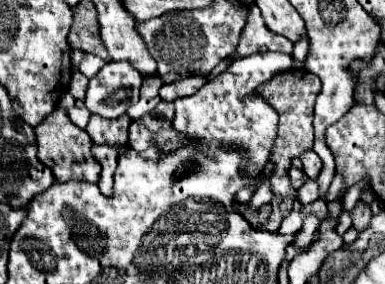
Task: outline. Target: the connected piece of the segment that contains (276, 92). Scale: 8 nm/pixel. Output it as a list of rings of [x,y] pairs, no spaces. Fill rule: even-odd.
[[[291,68],[279,72],[275,74],[275,78],[271,78],[271,82],[265,82],[263,90],[259,90],[259,94],[263,94],[263,98],[267,98],[267,102],[271,102],[271,106],[279,114],[279,136],[275,138],[275,154],[271,154],[269,158],[269,162],[273,162],[271,192],[275,196],[289,196],[293,200],[297,198],[297,190],[291,188],[287,170],[291,166],[291,158],[299,156],[303,150],[313,148],[313,111],[319,90],[319,78],[315,78],[315,74],[307,72],[305,68]]]

